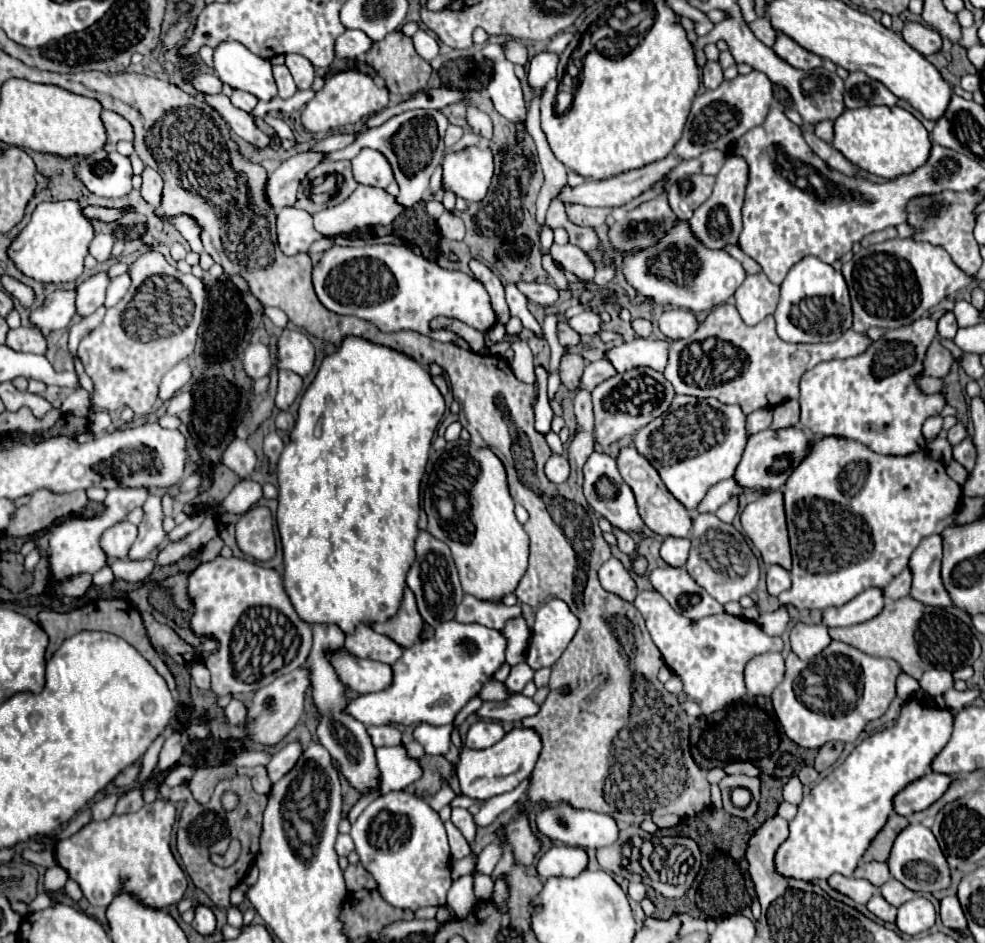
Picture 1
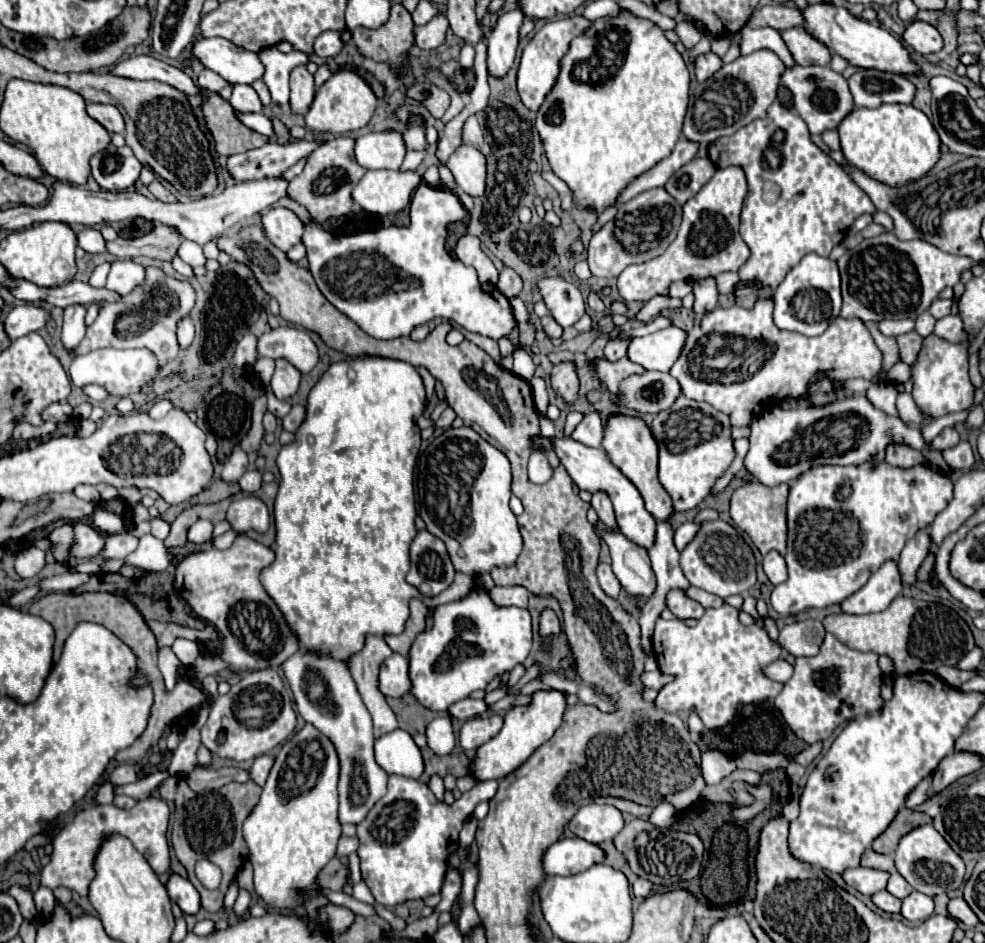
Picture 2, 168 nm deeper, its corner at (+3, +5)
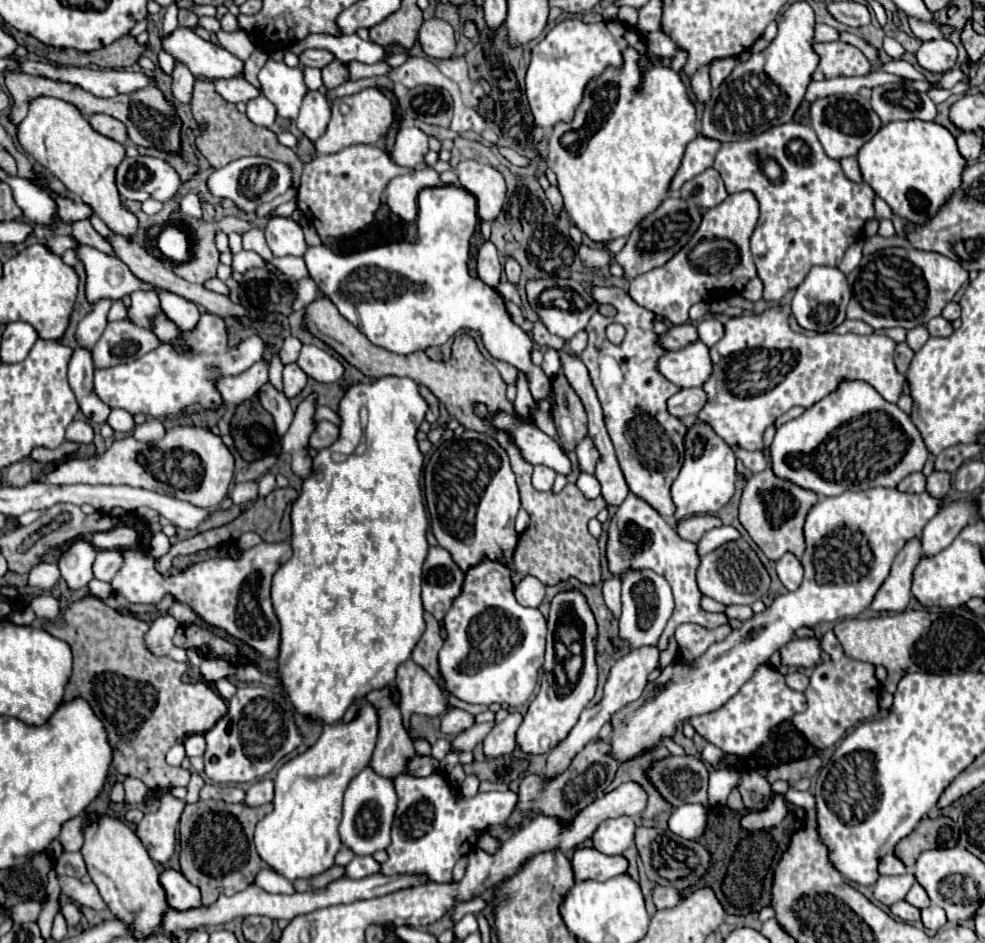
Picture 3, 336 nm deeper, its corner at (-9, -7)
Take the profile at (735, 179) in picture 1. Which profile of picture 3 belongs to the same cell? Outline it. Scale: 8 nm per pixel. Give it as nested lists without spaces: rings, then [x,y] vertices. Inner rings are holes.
[[[740,191],[740,193],[728,195],[720,205],[704,211],[702,223],[700,223],[698,231],[694,233],[694,237],[688,241],[688,245],[684,245],[684,249],[680,249],[680,253],[676,253],[676,257],[672,257],[672,261],[668,261],[664,267],[652,269],[652,271],[636,277],[636,281],[630,283],[628,295],[640,307],[652,311],[658,317],[668,319],[672,325],[688,323],[688,309],[698,301],[722,301],[732,295],[738,295],[746,287],[746,283],[752,277],[756,277],[756,265],[754,265],[754,259],[750,253],[750,235],[752,235],[756,223],[758,223],[758,201],[756,201],[754,193]]]

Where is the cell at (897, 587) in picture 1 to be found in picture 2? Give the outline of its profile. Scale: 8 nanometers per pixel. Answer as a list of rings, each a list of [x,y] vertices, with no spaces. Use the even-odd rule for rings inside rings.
[[[922,529],[920,533],[916,533],[916,537],[906,541],[906,545],[902,549],[902,555],[898,559],[898,567],[900,567],[904,583],[914,583],[916,581],[916,571],[922,565],[922,561],[926,559],[930,547],[932,547],[932,539],[928,537],[926,529]]]

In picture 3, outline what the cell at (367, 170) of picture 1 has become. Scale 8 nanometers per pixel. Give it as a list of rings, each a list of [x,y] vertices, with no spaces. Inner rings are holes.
[[[400,127],[396,135],[394,149],[390,153],[392,161],[402,167],[412,167],[424,159],[428,151],[428,135],[418,127]]]

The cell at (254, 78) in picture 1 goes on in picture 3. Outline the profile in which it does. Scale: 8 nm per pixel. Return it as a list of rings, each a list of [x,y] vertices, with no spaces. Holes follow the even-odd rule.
[[[176,29],[172,35],[162,37],[162,47],[178,61],[184,61],[184,65],[188,65],[188,69],[192,69],[194,75],[204,77],[208,81],[216,81],[216,79],[234,79],[234,77],[244,77],[244,63],[234,57],[230,51],[226,51],[220,45],[214,45],[210,41],[200,39],[196,33],[192,33],[190,29]]]

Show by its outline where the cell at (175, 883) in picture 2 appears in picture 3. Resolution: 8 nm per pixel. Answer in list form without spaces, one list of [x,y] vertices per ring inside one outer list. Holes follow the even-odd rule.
[[[166,869],[160,875],[160,883],[164,885],[164,891],[166,891],[166,897],[168,897],[168,905],[172,909],[190,911],[190,909],[198,909],[202,905],[200,889],[196,885],[192,885],[180,871]]]

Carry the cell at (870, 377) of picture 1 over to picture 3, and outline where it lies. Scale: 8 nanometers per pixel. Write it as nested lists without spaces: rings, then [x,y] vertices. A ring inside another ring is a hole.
[[[920,471],[912,473],[900,481],[898,489],[906,491],[906,493],[924,493],[926,491],[926,475]]]

